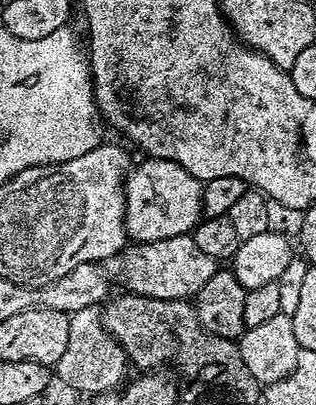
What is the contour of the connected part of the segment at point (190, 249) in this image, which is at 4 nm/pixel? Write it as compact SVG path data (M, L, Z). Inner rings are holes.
M191 234L160 239L152 243L134 243L105 260L104 270L111 280L123 283L132 295L160 300L190 299L197 296L205 282L218 270L217 260L197 248Z

